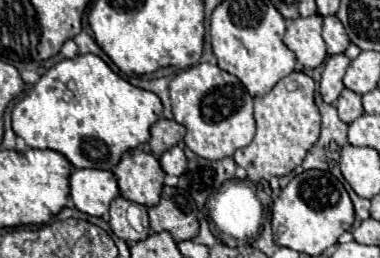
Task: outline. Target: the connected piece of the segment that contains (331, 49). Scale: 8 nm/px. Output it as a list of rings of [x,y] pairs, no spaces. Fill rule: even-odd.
[[[330,16],[330,18],[324,18],[324,30],[322,30],[322,38],[326,42],[326,48],[328,48],[328,54],[342,54],[350,40],[346,36],[346,30],[344,26],[338,22],[336,16]]]

